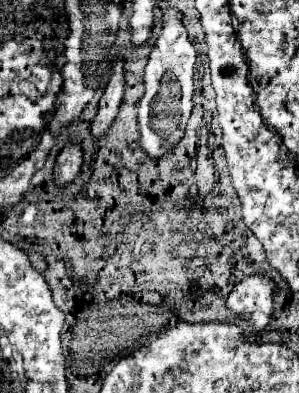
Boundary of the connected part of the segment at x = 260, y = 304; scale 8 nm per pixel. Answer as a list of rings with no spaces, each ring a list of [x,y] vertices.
[[[266,275],[246,277],[240,283],[236,283],[232,293],[228,295],[228,309],[236,313],[254,311],[250,313],[250,317],[244,315],[244,319],[252,323],[256,331],[262,331],[272,319],[274,291],[276,291],[274,279]]]

